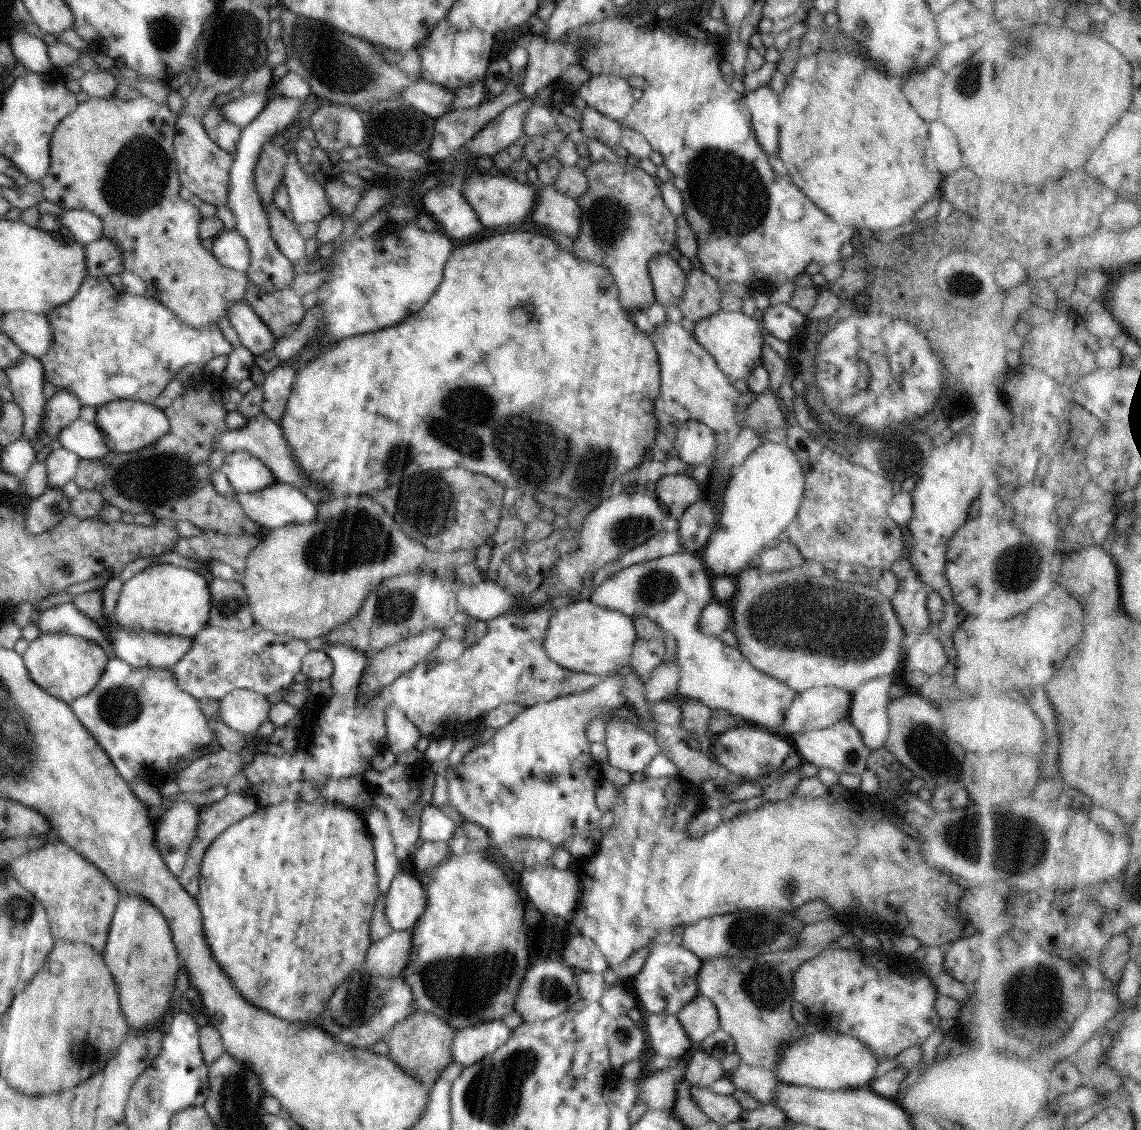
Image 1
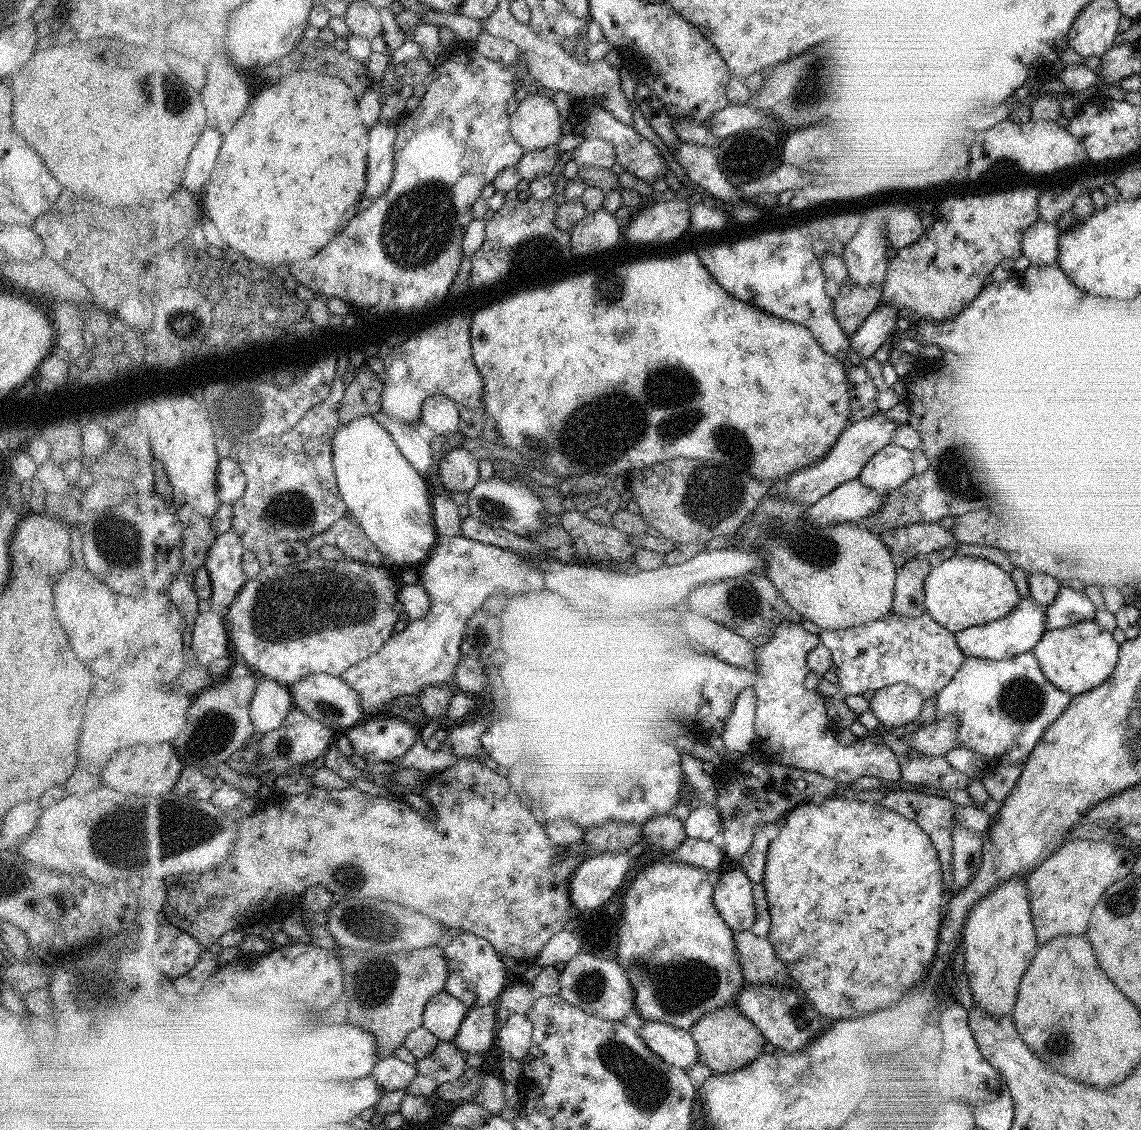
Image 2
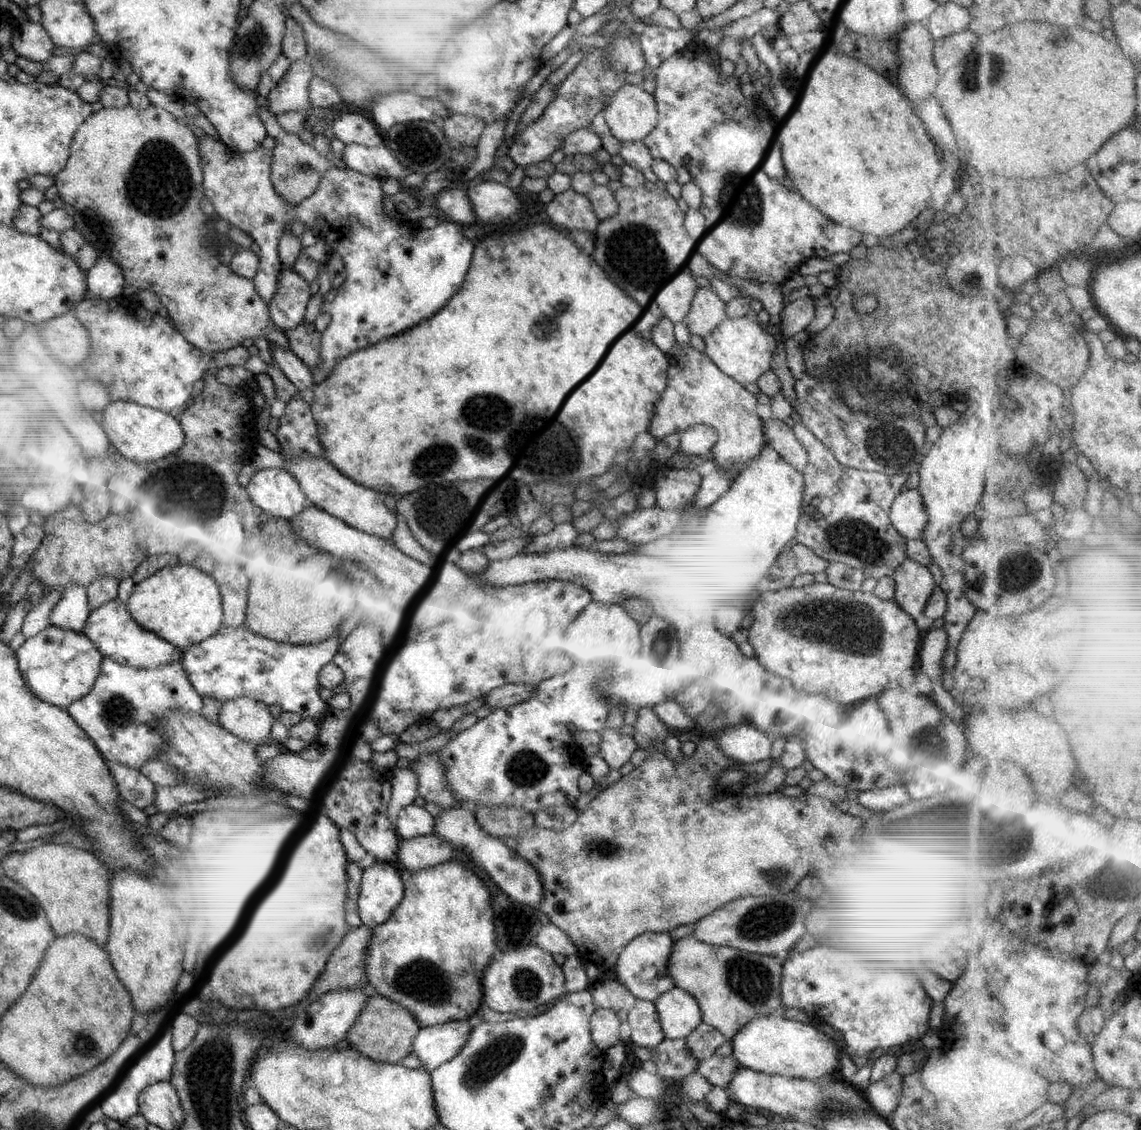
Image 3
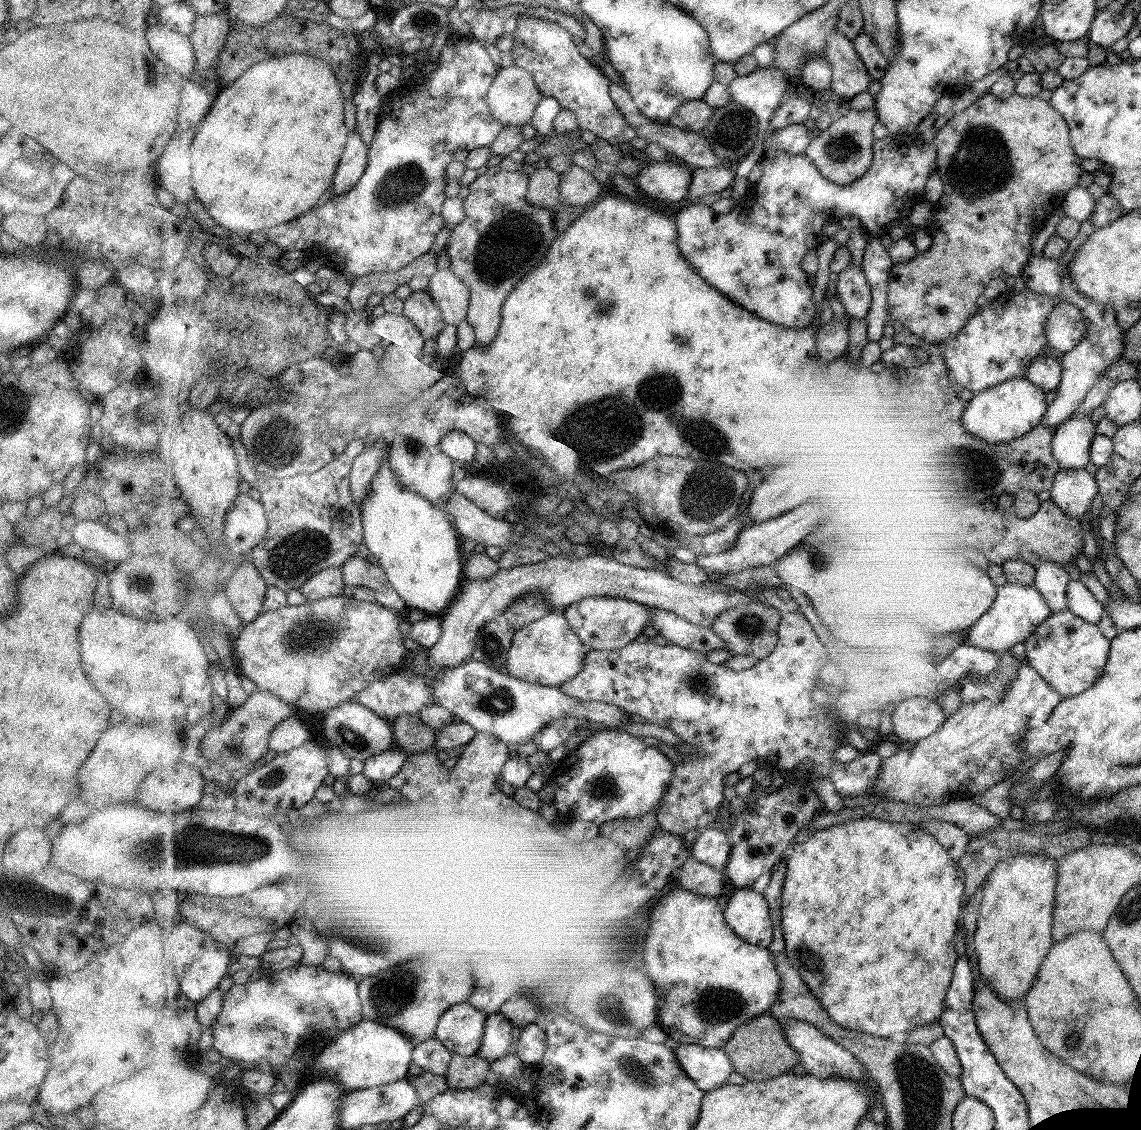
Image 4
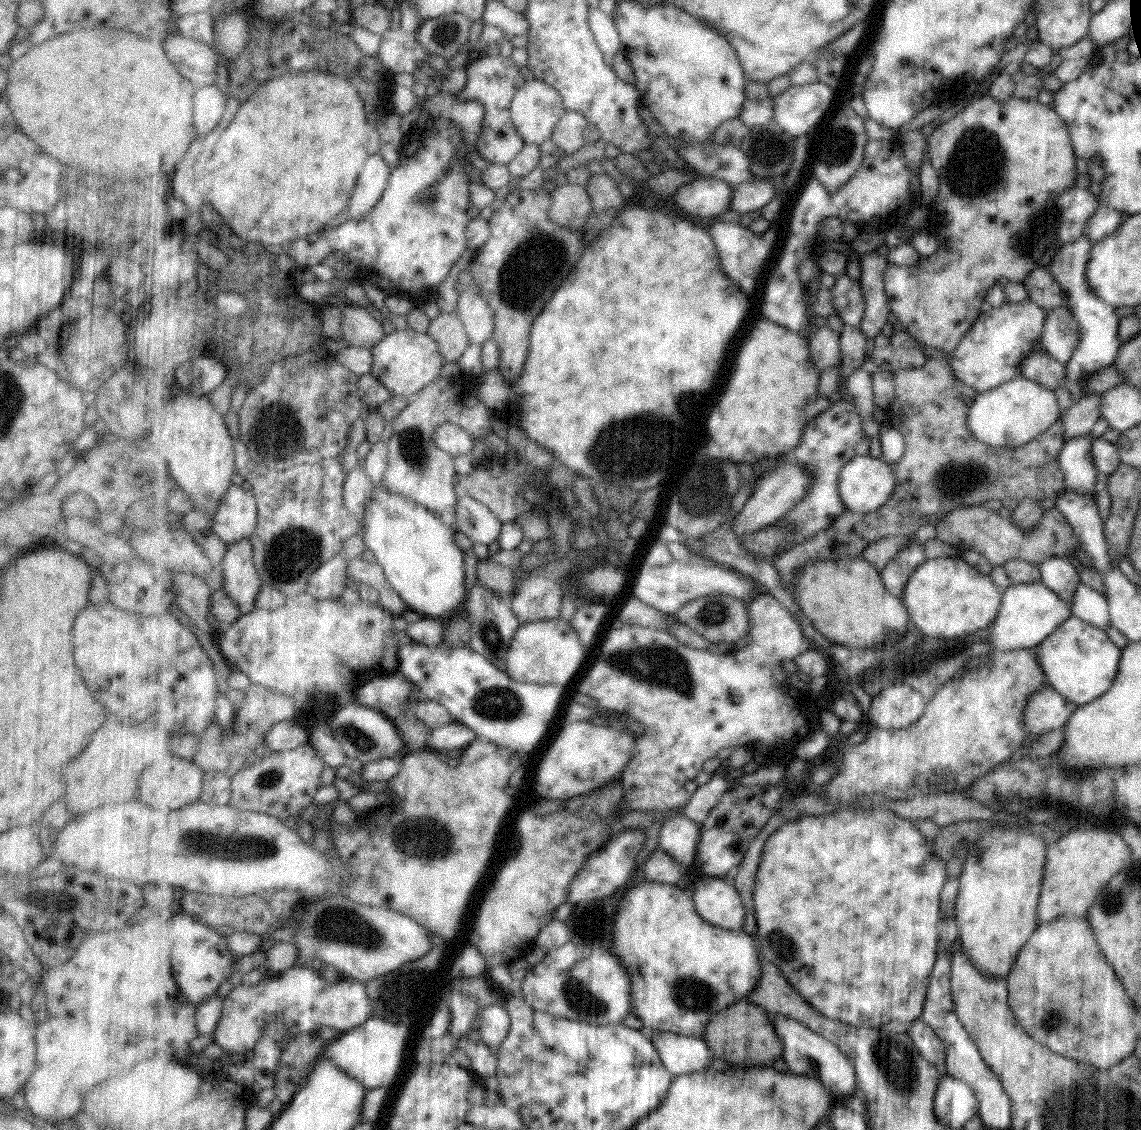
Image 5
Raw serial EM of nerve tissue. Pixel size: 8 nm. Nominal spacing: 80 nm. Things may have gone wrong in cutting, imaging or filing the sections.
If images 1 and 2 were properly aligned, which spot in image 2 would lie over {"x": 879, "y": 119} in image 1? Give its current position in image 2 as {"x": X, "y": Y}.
{"x": 266, "y": 140}

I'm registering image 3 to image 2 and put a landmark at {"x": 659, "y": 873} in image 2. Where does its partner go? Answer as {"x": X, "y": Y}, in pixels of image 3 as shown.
{"x": 457, "y": 866}

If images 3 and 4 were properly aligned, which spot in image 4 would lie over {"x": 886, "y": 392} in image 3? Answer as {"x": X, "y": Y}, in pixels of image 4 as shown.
{"x": 271, "y": 401}

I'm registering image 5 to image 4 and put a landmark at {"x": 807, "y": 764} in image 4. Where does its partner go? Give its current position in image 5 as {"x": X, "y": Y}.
{"x": 783, "y": 752}

